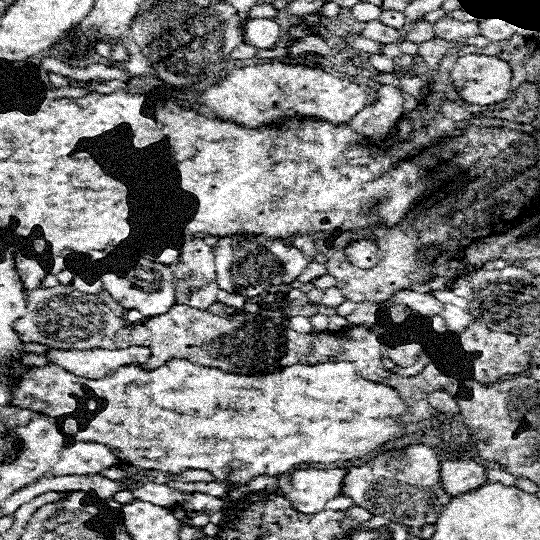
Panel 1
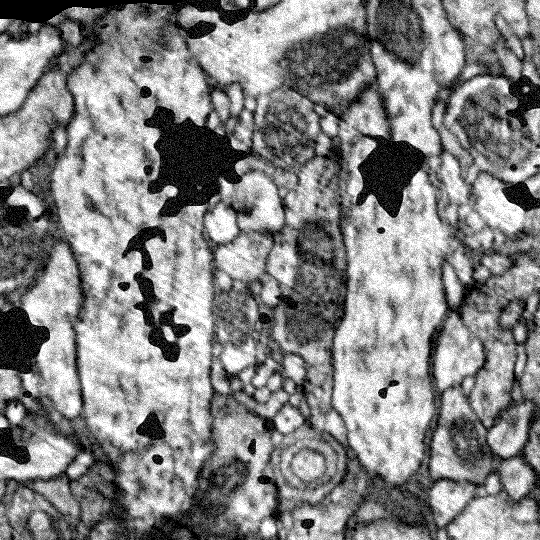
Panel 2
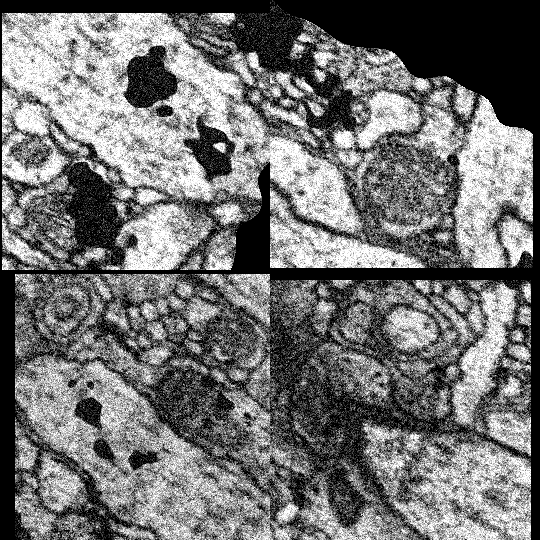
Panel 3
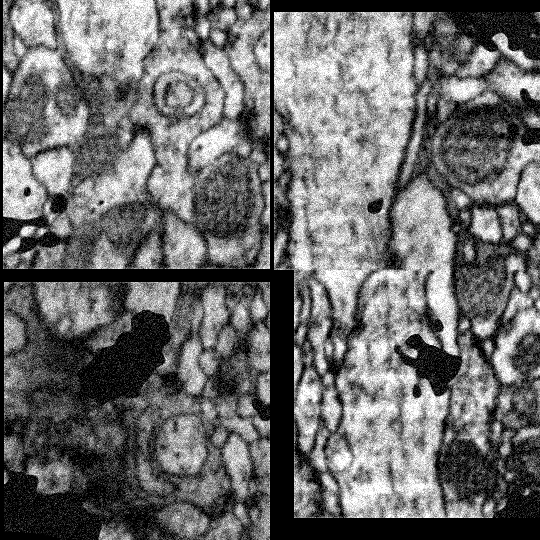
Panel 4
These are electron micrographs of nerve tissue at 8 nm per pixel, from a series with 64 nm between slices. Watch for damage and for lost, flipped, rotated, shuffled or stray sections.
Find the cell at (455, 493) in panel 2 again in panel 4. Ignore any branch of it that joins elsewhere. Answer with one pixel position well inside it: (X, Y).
(53, 167)

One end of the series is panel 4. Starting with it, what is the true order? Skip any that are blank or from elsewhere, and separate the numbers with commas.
4, 1, 3, 2

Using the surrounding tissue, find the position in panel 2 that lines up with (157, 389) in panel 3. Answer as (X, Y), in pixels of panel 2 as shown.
(321, 341)

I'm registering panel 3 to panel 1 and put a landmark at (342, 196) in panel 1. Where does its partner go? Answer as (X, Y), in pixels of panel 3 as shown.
(449, 506)

